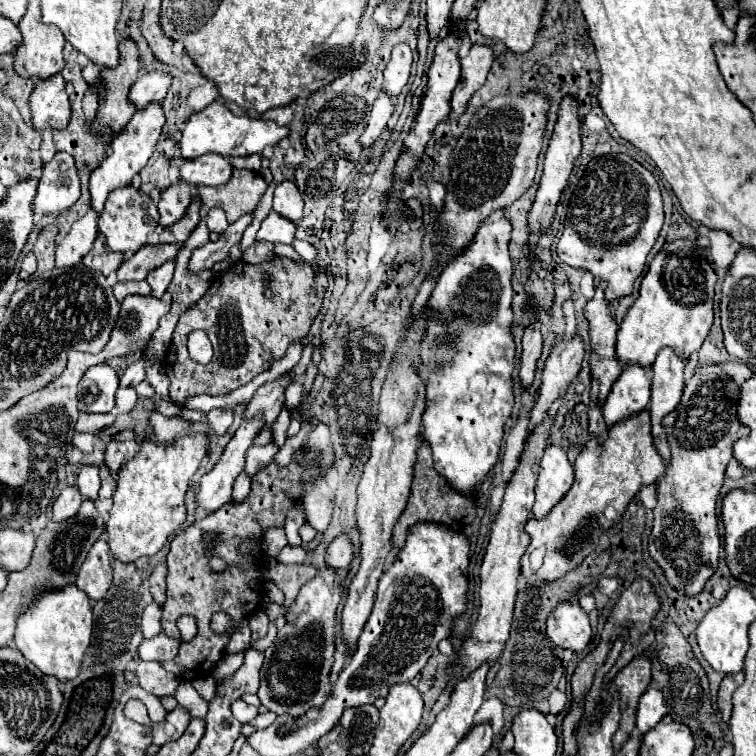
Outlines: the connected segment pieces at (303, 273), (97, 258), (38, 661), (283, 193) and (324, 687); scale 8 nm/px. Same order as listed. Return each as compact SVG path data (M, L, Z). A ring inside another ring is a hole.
M276 258L272 262L256 266L236 262L230 266L226 274L216 276L204 298L194 308L182 314L186 328L176 330L172 336L172 350L164 360L164 368L170 378L170 400L176 402L178 406L184 406L188 398L198 394L216 396L236 390L248 384L256 374L264 372L274 360L282 358L286 354L286 346L292 340L306 338L314 316L322 308L322 294L328 284L324 274L324 262L320 258L318 264L322 270L318 278L314 276L314 270L308 262L294 262L288 258ZM264 274L268 274L270 280L266 280ZM266 288L274 292L270 300L264 296ZM212 296L226 296L226 318L224 312L210 306ZM188 330L204 330L208 334L214 352L220 358L218 360L220 366L216 366L216 362L202 366L188 358L186 350Z
M98 234L92 250L84 256L82 260L88 268L92 270L100 270L104 276L108 276L110 272L116 272L118 266L124 262L124 254L122 252L112 252L106 246L106 240L102 234Z
M76 586L40 594L16 624L16 646L26 660L36 664L40 672L56 676L60 682L74 680L82 668L82 660L92 636L90 598Z
M282 182L276 186L274 190L274 210L288 218L290 222L298 222L302 218L302 208L304 208L304 202L302 202L302 196L296 188L296 184L292 182Z
M338 536L326 548L326 566L322 568L314 580L300 588L296 602L290 606L288 624L278 630L274 644L266 648L264 668L260 670L260 690L258 698L264 702L268 710L276 714L292 714L304 716L304 712L312 708L320 708L324 700L332 694L332 686L328 680L332 662L334 662L334 640L336 640L336 608L342 598L342 590L336 586L336 572L348 568L352 560L352 546L346 536Z

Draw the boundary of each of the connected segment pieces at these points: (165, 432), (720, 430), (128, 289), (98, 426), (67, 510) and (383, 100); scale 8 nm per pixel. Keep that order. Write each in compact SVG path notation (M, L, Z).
M160 412L150 414L150 430L154 430L156 440L162 444L176 440L178 434L188 430L190 426L192 426L192 422L182 416L164 416Z
M702 364L696 368L696 372L686 380L680 404L662 420L662 426L666 428L668 444L670 444L670 464L666 472L656 480L656 494L658 504L652 510L654 512L654 526L650 532L650 556L660 564L664 570L670 586L674 586L680 594L698 594L706 580L716 572L718 568L718 554L720 554L720 536L718 536L718 520L716 520L716 498L720 494L724 472L728 466L728 460L732 458L732 446L738 438L748 436L748 428L736 420L736 400L740 394L740 386L722 372L722 366L718 364Z
M142 280L142 282L118 282L114 286L114 296L118 302L122 302L128 294L144 294L146 296L150 292L152 292L152 288L146 280Z
M82 412L76 424L76 432L88 432L88 434L98 434L100 430L112 426L116 416L112 412L108 414L86 414Z
M76 486L64 488L62 494L54 502L52 522L64 522L64 520L76 516L76 512L80 510L80 504L82 504L82 496L80 496L78 488Z
M380 92L380 96L376 98L374 106L372 106L372 114L370 114L370 122L366 126L366 130L360 136L360 146L362 148L370 148L374 144L374 140L382 134L382 130L386 128L386 122L390 120L394 112L394 102L388 94Z

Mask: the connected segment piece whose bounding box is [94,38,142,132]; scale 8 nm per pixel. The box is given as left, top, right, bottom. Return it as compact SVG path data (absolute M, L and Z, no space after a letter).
M124 38L120 42L120 64L116 68L102 68L100 78L104 82L104 90L100 92L100 106L94 118L94 128L102 130L110 126L114 132L120 132L136 108L128 102L128 90L140 76L138 48L132 40Z

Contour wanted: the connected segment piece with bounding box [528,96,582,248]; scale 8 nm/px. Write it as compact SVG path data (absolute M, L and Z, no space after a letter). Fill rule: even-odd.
M564 96L560 100L560 108L558 108L558 120L556 120L556 126L554 126L554 132L552 132L552 138L550 138L550 144L548 144L548 150L544 154L544 170L542 170L542 178L540 178L540 188L538 188L538 194L536 194L536 200L532 204L532 210L528 214L528 224L530 224L530 246L534 248L536 242L538 242L538 232L546 230L554 218L554 212L556 212L556 204L558 204L558 198L568 182L568 176L572 172L572 166L574 166L574 160L578 158L580 154L580 148L582 148L582 136L580 136L580 128L582 128L582 120L580 120L580 114L578 114L578 102L574 96Z

